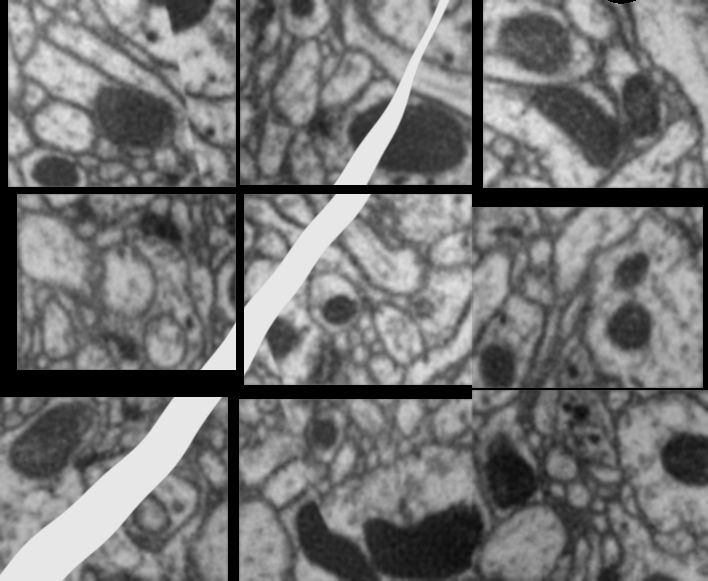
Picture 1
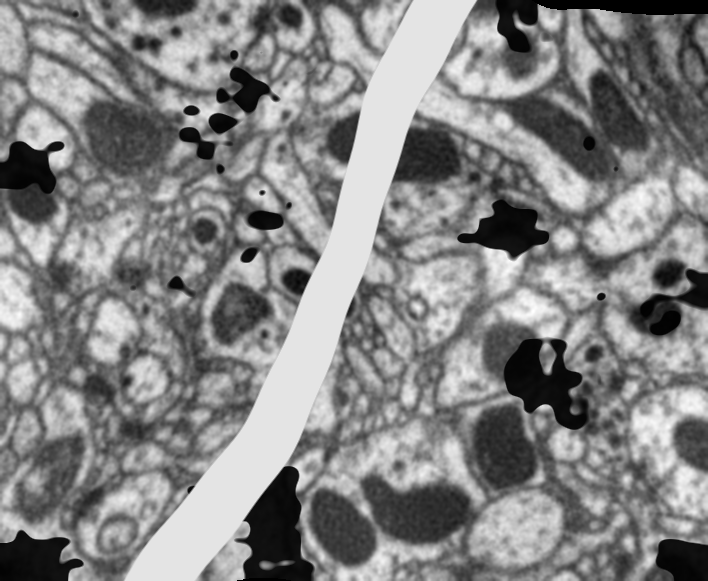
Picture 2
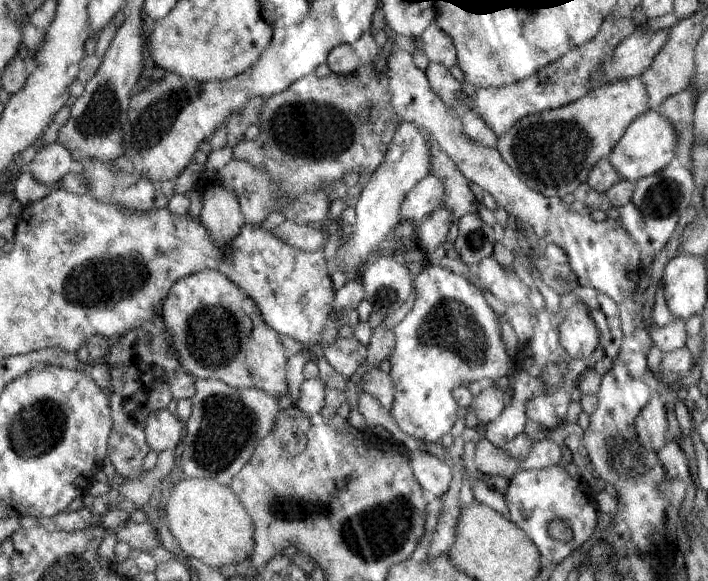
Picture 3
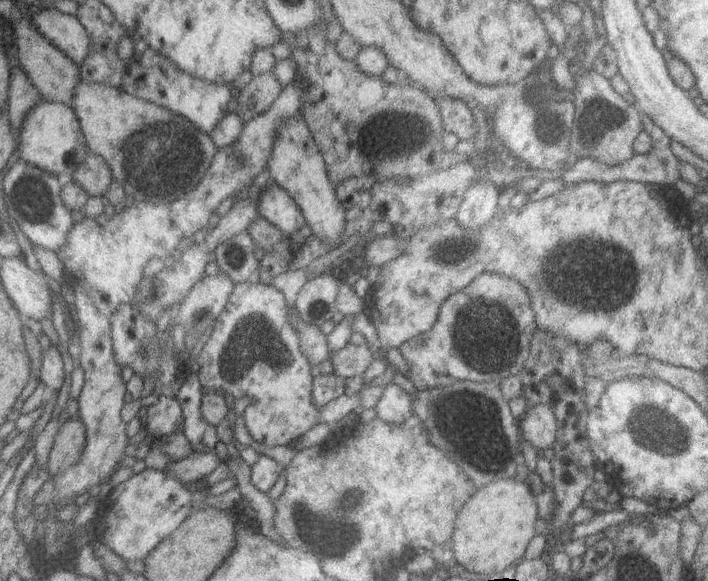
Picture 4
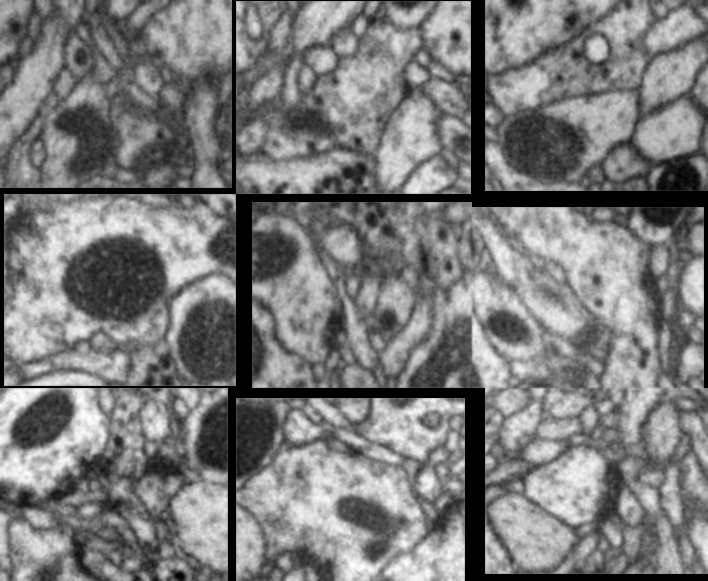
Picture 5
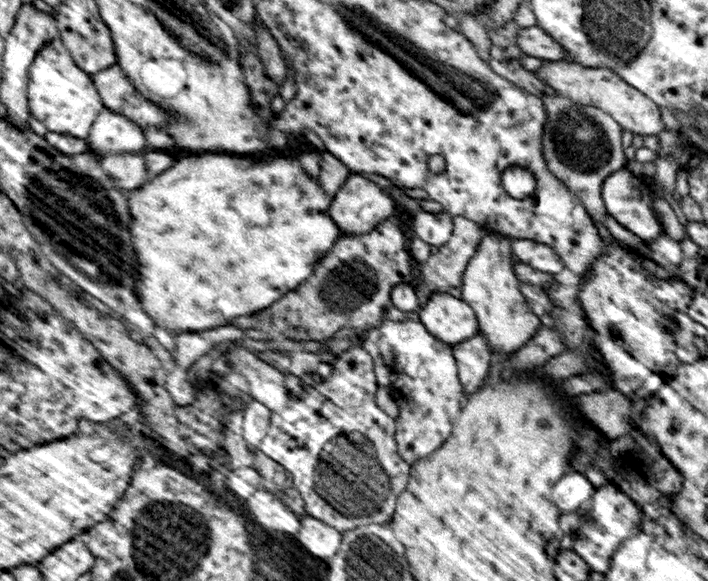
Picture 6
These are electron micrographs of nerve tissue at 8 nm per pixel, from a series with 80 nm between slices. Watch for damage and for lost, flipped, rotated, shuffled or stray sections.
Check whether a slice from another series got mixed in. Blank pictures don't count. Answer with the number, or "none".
6

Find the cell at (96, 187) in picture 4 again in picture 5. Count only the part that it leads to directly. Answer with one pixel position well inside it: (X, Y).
(625, 162)

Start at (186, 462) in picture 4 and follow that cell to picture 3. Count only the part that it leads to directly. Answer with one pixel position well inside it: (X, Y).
(489, 460)

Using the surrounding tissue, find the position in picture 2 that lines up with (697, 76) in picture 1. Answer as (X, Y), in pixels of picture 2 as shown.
(656, 61)

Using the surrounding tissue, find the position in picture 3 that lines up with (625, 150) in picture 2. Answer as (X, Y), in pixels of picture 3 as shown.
(104, 135)

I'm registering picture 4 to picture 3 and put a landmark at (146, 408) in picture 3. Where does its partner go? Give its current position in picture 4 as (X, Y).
(553, 412)

